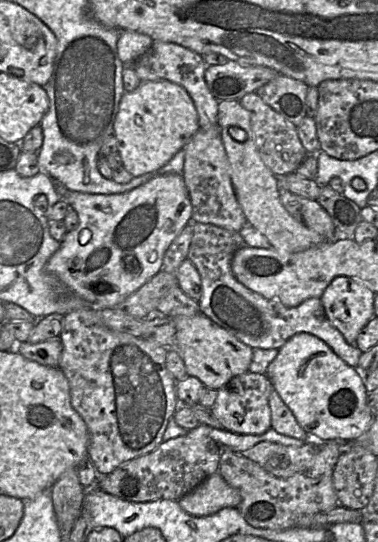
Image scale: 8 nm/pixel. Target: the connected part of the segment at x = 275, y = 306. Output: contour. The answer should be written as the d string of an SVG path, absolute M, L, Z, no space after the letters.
M191 222L192 239L187 258L196 267L202 282L202 294L198 300L200 312L227 330L238 340L251 348L281 348L287 340L297 333L309 333L324 341L344 362L354 368L358 367L362 352L356 345L349 344L342 333L328 320L322 301L318 297L309 298L295 307L287 307L276 300L270 300L241 284L234 276L231 263L235 252L245 246L239 232L227 230L213 224Z

